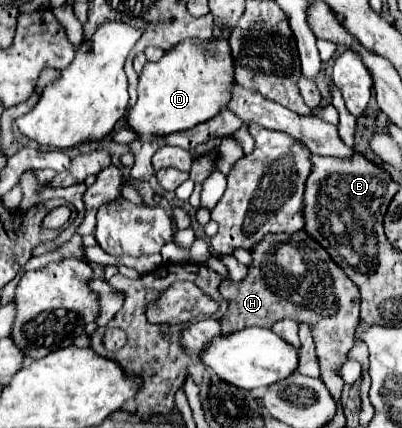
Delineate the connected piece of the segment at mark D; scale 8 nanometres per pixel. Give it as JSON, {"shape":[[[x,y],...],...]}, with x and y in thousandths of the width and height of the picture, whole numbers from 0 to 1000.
{"shape":[[[565,84],[545,93],[525,93],[515,103],[480,103],[480,98],[445,103],[445,112],[415,121],[396,145],[366,145],[356,154],[356,168],[346,173],[346,229],[321,257],[316,294],[346,322],[381,322],[381,318],[420,318],[430,308],[450,308],[525,280],[565,248],[565,234],[575,229],[575,210],[585,201],[575,159],[580,159],[580,140],[575,140]]]}

